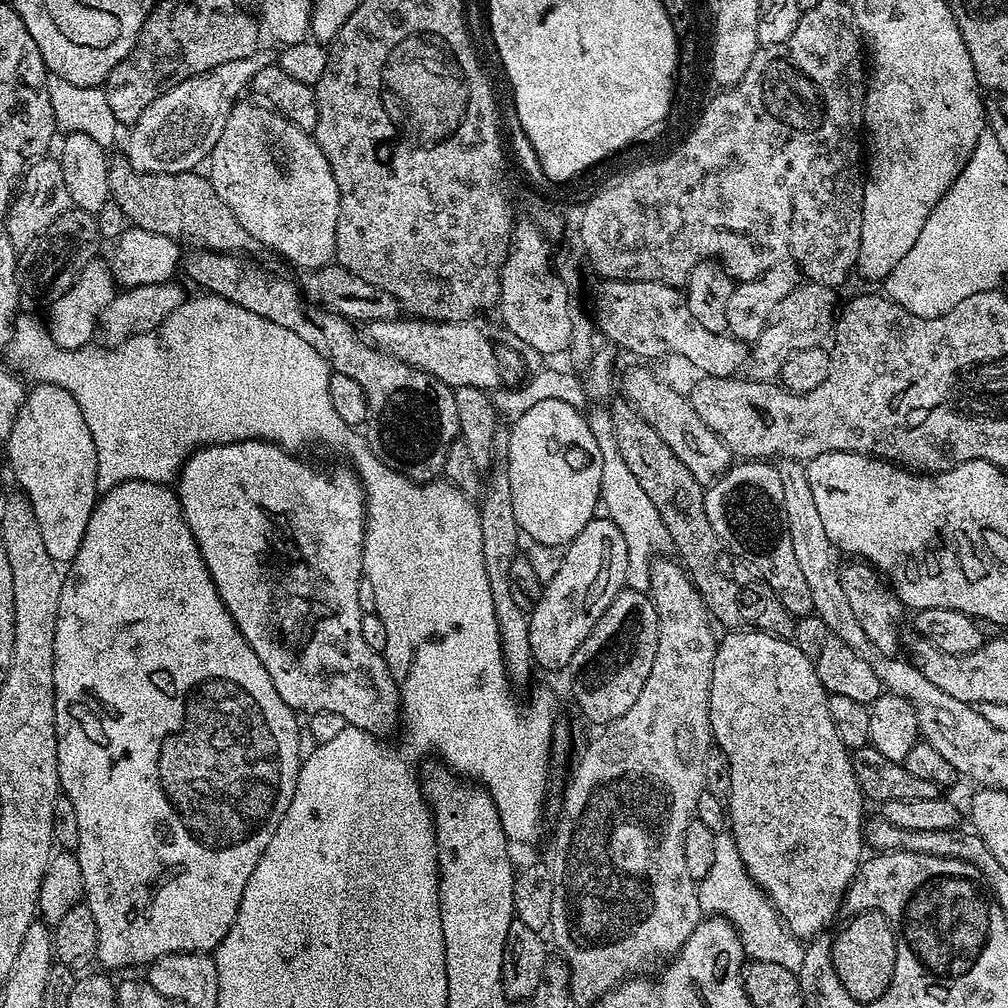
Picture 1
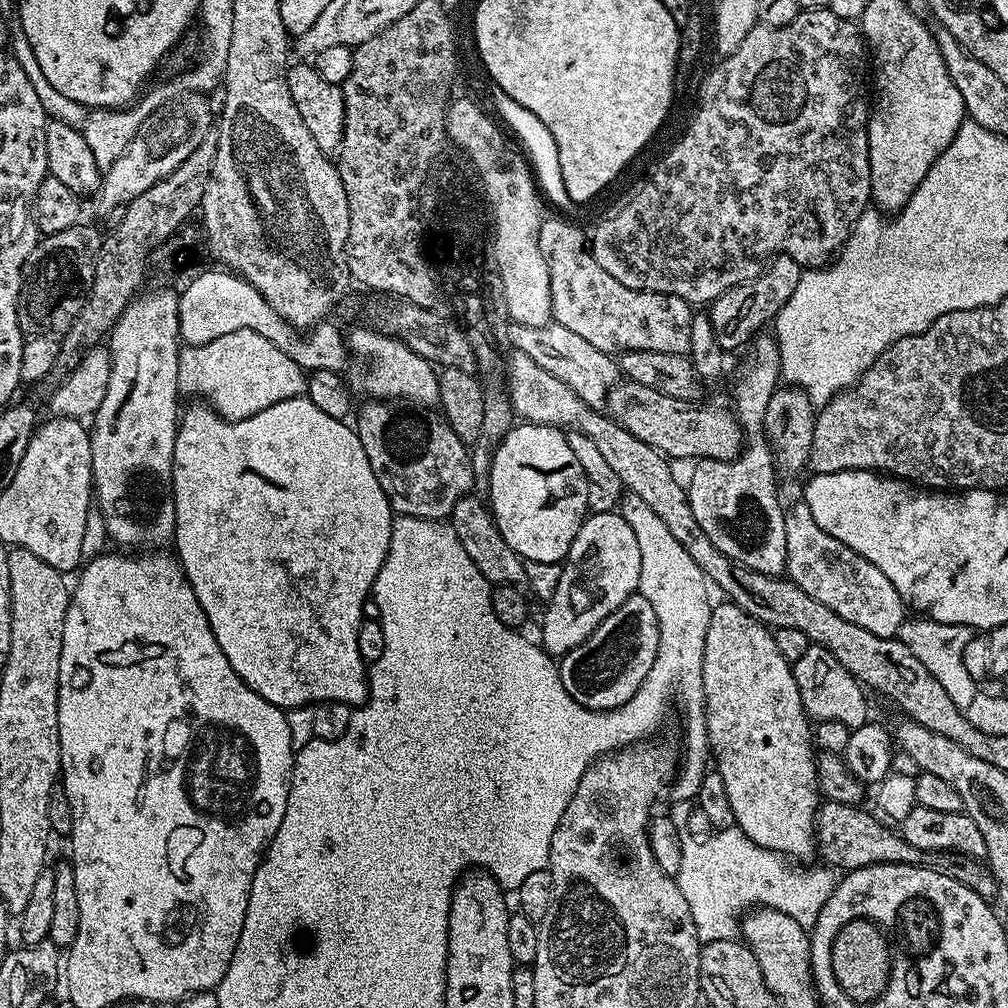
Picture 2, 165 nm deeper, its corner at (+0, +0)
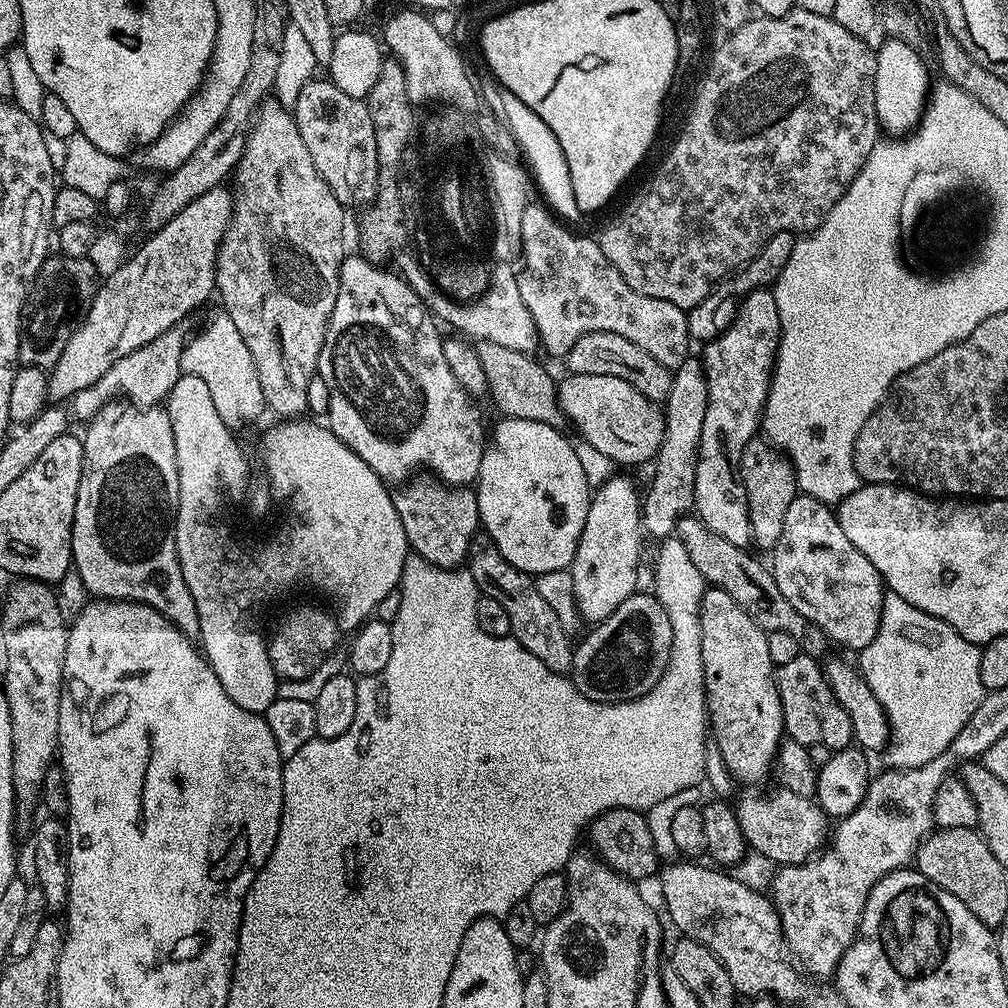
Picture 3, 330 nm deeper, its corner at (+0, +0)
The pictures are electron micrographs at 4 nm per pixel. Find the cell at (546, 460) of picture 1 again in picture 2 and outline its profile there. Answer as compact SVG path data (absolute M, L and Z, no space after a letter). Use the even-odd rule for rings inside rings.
M517 423L501 439L493 454L489 470L489 488L492 517L496 520L506 546L530 562L561 563L567 557L570 546L589 515L588 490L590 483L578 459L568 445L568 437L561 429L545 424Z

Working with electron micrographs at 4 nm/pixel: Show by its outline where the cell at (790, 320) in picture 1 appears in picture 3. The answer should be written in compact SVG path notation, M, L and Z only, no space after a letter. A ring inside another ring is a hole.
M591 332L574 342L570 346L566 357L567 371L571 375L578 374L602 374L610 378L622 378L622 382L630 382L634 390L638 390L646 398L657 402L667 401L672 385L673 373L658 362L658 358L650 358L642 346L634 346L630 338L622 338L622 334L610 334L609 332Z

